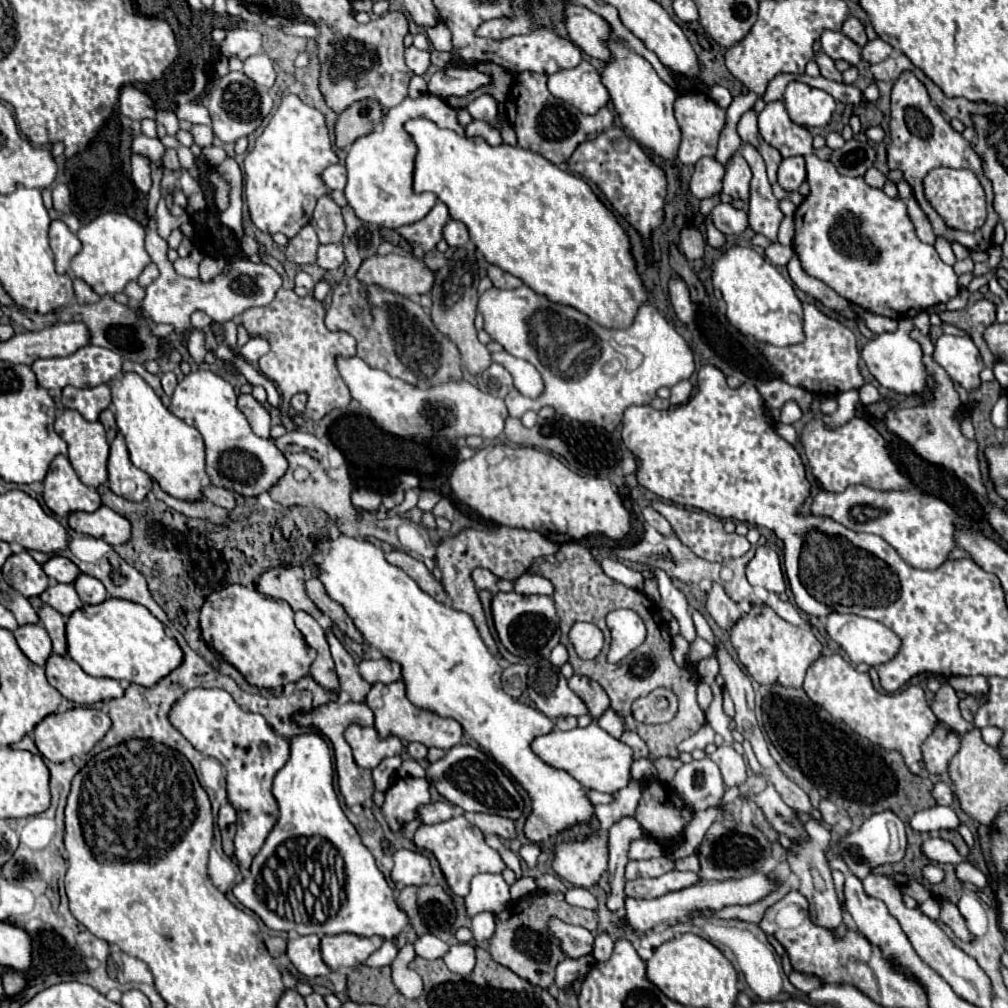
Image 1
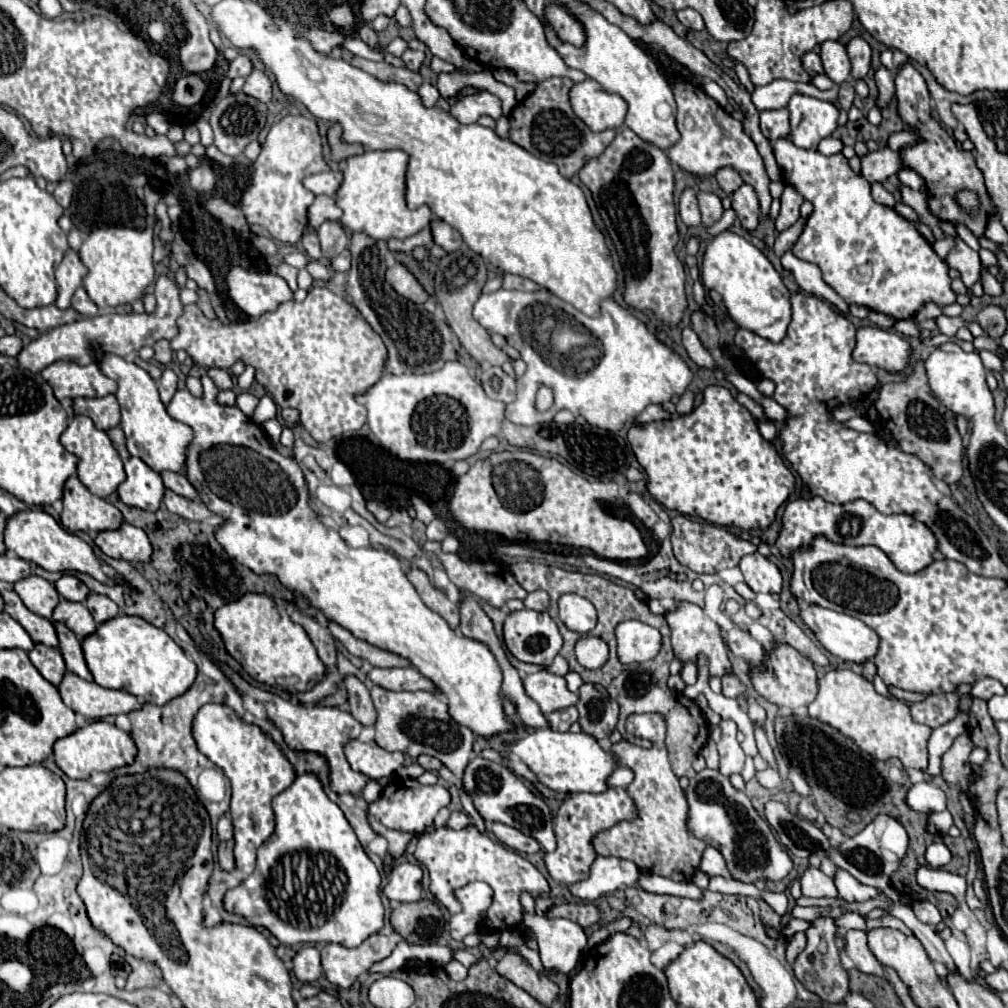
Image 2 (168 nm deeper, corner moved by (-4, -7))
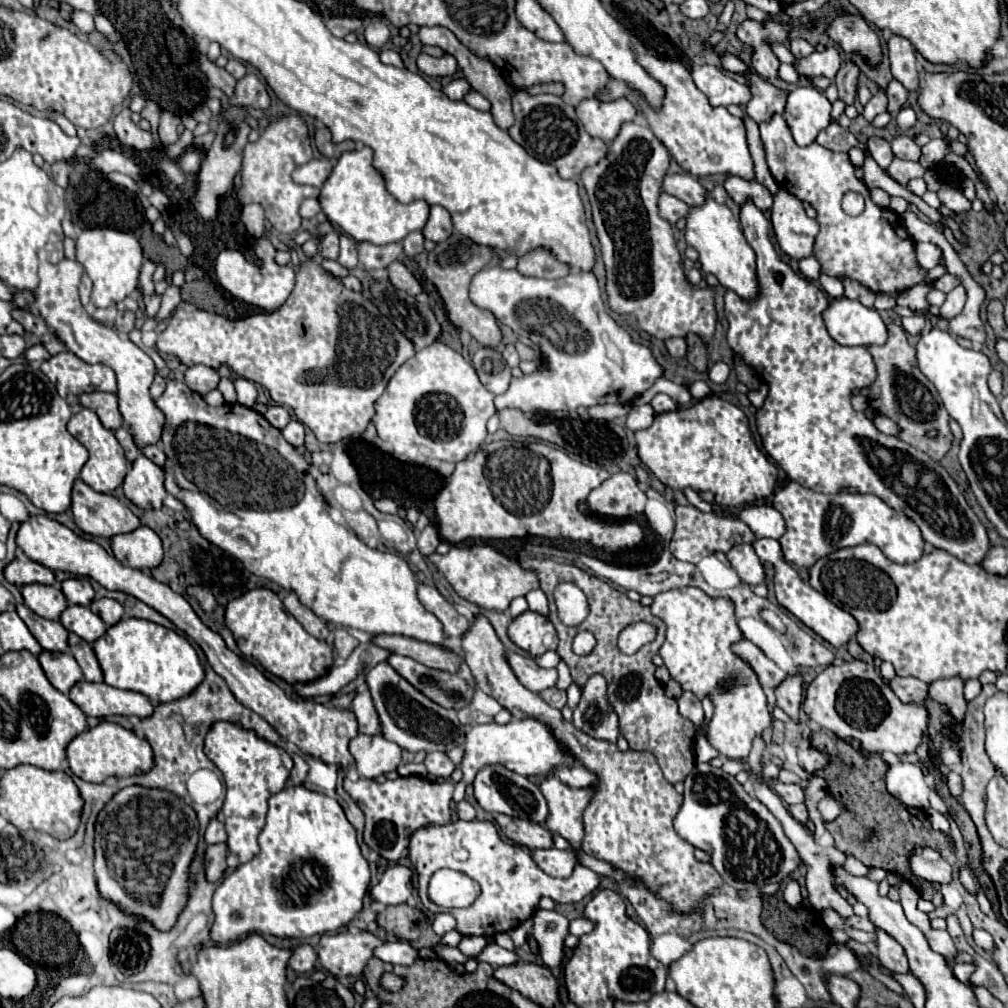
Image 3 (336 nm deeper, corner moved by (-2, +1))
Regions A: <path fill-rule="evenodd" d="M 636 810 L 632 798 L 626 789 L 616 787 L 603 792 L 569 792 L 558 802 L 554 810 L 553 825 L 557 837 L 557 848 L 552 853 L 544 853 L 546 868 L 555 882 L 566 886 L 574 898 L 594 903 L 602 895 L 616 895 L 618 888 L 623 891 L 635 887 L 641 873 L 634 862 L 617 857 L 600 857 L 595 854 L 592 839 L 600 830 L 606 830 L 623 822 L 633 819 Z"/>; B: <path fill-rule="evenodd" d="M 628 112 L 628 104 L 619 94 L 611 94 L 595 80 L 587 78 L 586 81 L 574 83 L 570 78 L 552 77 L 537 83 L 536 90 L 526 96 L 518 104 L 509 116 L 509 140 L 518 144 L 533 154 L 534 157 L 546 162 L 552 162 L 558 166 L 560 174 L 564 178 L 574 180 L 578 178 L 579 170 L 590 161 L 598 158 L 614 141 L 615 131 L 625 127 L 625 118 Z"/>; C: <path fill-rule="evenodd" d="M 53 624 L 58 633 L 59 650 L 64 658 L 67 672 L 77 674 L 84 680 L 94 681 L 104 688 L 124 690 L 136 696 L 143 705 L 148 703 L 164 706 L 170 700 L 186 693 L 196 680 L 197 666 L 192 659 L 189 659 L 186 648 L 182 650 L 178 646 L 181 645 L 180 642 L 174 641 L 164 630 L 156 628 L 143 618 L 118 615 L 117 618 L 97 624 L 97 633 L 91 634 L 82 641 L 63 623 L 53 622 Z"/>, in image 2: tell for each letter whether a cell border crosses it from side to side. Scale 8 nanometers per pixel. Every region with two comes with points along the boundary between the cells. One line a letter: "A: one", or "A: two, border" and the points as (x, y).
A: two, border (597, 856), (590, 863), (589, 872), (584, 878), (566, 886)
B: two, border (574, 83), (568, 95), (571, 109), (593, 131), (609, 128), (614, 131)
C: two, border (82, 641), (81, 650), (93, 680)

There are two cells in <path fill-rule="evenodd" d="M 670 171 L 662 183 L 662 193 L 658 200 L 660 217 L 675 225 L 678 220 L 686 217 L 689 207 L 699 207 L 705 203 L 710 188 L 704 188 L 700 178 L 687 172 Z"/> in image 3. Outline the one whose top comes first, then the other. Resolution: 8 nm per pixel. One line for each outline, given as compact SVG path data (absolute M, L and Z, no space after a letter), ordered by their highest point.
M670 171L665 176L662 183L662 191L680 198L688 204L689 207L699 207L705 203L706 196L710 193L710 188L704 188L700 178L690 175L687 172L676 171L680 174L673 174Z
M664 191L660 194L658 206L660 217L665 218L665 221L670 222L673 226L678 220L686 217L689 212L689 206L686 202L672 196L672 194L664 193Z

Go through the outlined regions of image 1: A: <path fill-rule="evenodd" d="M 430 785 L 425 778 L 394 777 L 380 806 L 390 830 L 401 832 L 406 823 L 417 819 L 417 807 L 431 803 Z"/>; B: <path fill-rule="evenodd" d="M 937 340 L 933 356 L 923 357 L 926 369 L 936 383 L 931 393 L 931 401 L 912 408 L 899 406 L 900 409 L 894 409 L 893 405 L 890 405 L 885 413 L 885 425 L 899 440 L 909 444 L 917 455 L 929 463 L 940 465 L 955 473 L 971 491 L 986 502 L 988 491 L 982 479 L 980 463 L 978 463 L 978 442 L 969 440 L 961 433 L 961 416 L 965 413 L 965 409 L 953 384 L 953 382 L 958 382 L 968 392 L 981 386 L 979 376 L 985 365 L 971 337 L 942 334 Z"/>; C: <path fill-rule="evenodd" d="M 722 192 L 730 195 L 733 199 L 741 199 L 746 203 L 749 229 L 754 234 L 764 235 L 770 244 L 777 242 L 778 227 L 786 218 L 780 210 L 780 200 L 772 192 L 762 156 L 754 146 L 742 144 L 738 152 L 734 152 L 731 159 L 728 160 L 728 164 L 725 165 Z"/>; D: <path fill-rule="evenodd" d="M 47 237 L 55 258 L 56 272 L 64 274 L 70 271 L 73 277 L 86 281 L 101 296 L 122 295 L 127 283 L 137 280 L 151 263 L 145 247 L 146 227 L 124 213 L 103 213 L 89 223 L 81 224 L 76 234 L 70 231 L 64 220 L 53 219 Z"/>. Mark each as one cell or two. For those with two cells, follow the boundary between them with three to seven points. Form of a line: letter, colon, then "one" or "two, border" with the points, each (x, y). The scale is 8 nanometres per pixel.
A: one
B: two, border (933, 356), (932, 358), (953, 381)
C: two, border (739, 149), (751, 170), (746, 203)
D: two, border (76, 234), (80, 248), (71, 257), (69, 270)

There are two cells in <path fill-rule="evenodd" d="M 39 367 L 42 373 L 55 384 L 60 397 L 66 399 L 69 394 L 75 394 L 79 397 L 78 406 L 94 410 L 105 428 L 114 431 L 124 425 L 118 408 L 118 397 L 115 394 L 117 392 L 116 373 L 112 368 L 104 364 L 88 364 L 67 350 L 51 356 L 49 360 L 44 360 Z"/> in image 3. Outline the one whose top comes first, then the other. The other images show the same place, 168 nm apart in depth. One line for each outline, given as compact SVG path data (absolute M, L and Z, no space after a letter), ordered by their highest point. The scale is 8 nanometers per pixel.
M69 351L60 352L39 364L42 373L55 384L60 397L94 391L117 392L116 373L104 364L88 364Z
M94 391L80 394L78 406L94 410L102 425L108 430L114 431L124 425L115 393Z

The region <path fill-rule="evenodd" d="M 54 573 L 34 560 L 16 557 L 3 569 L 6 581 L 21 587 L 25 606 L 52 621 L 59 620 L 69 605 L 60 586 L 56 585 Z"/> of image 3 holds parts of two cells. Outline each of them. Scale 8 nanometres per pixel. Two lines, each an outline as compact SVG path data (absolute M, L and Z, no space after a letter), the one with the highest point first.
M14 558L8 562L3 569L6 581L22 587L35 582L45 585L56 585L54 571L49 570L46 566L29 560L28 558Z
M39 582L22 585L21 592L25 606L32 613L38 614L47 620L59 620L63 610L69 605L60 586L45 585Z

